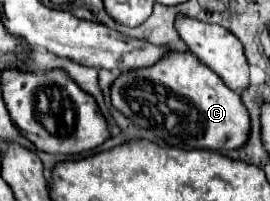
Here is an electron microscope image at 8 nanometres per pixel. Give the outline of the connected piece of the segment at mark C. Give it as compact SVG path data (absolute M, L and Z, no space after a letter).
M171 50L169 56L163 56L153 68L121 74L111 88L111 102L137 126L153 130L153 134L161 138L165 144L179 146L185 150L239 150L247 144L251 134L251 118L241 102L241 96L227 88L223 80L213 70L205 68L205 64L201 64L189 50Z

